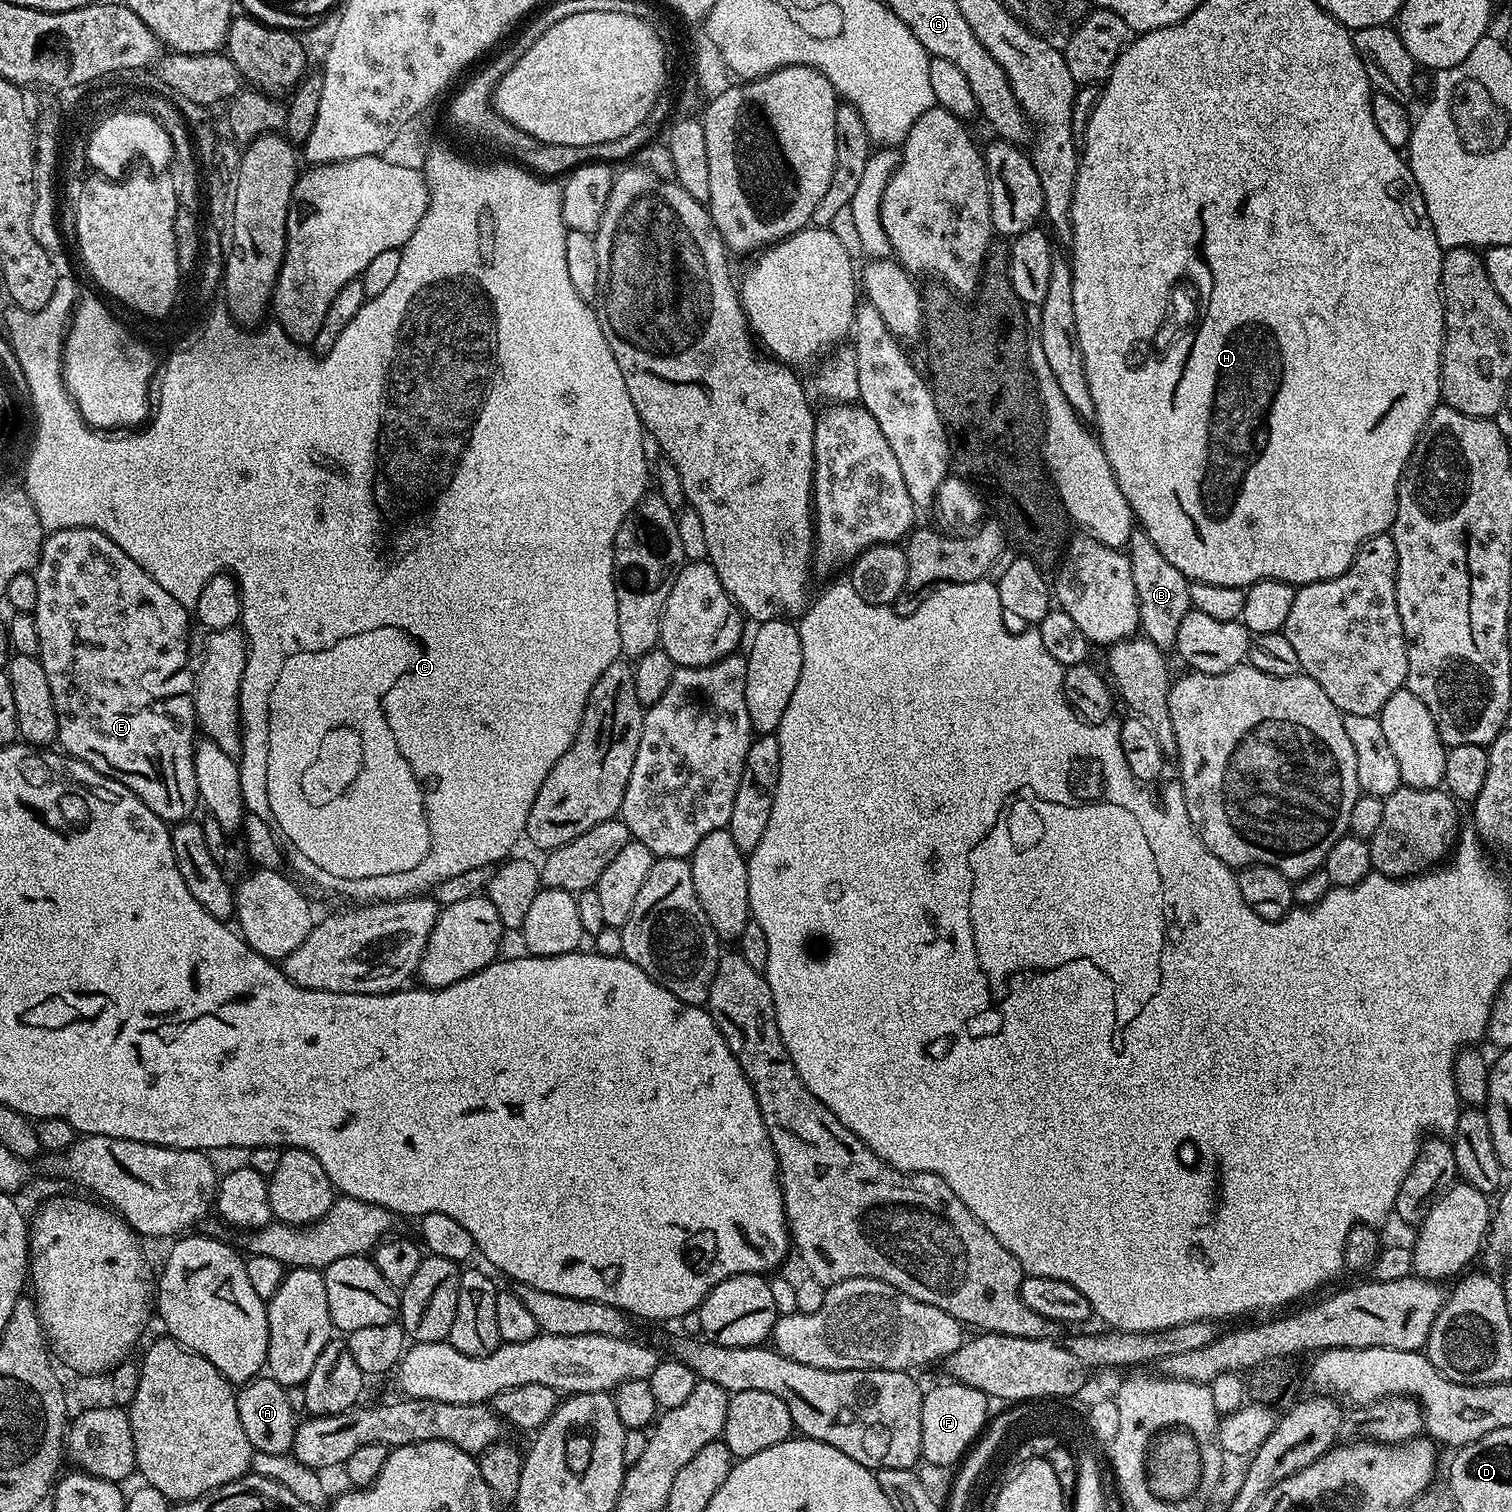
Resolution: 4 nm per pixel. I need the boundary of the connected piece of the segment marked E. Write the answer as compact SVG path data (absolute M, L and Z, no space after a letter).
M60 528L56 532L48 532L44 537L44 545L40 551L40 560L36 563L34 575L38 582L38 602L36 603L36 611L34 613L36 625L38 626L38 642L40 643L40 654L38 659L42 662L42 670L46 670L46 682L50 682L50 694L54 698L54 710L58 714L58 734L56 735L56 739L59 747L63 749L67 755L74 757L75 760L86 762L86 766L98 770L98 774L106 774L118 782L122 782L122 786L134 790L134 794L138 798L142 798L142 802L146 806L150 806L150 810L154 810L154 814L158 814L164 821L179 822L181 820L189 819L189 817L193 815L192 811L194 811L195 808L198 808L196 779L194 778L194 750L196 749L196 741L198 739L198 725L195 714L196 678L193 669L188 669L189 609L182 607L174 598L170 598L170 594L166 594L166 590L162 590L162 586L158 586L158 582L154 582L154 578L150 578L150 574L146 574L146 570L142 570L142 566L138 566L138 562L134 562L134 558L130 558L130 554L126 554L126 550L122 550L122 546L115 544L105 532L99 532L97 528Z

